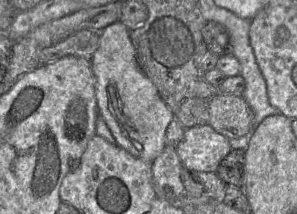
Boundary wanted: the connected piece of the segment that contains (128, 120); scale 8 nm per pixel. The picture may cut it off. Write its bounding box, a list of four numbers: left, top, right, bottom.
[91,21,175,162]

